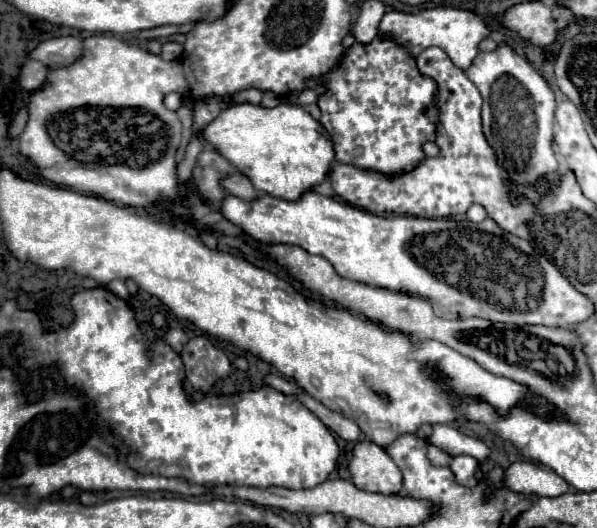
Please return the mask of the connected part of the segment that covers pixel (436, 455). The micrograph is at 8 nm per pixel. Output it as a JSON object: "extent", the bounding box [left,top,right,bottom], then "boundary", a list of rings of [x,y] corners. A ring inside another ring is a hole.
{"extent":[428,445,452,465],"boundary":[[[434,445],[428,447],[428,459],[432,459],[432,463],[436,463],[436,465],[448,465],[452,461],[452,457],[448,453],[444,453],[442,449],[438,449]]]}

